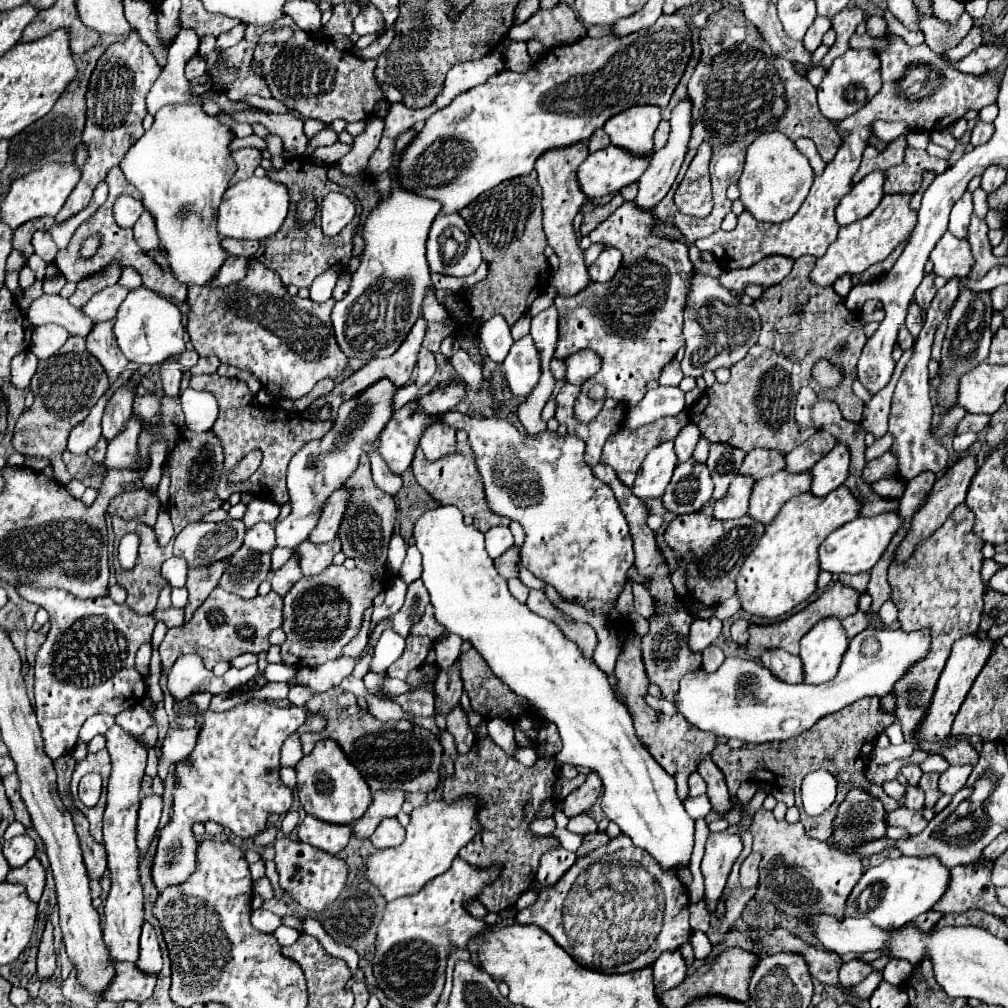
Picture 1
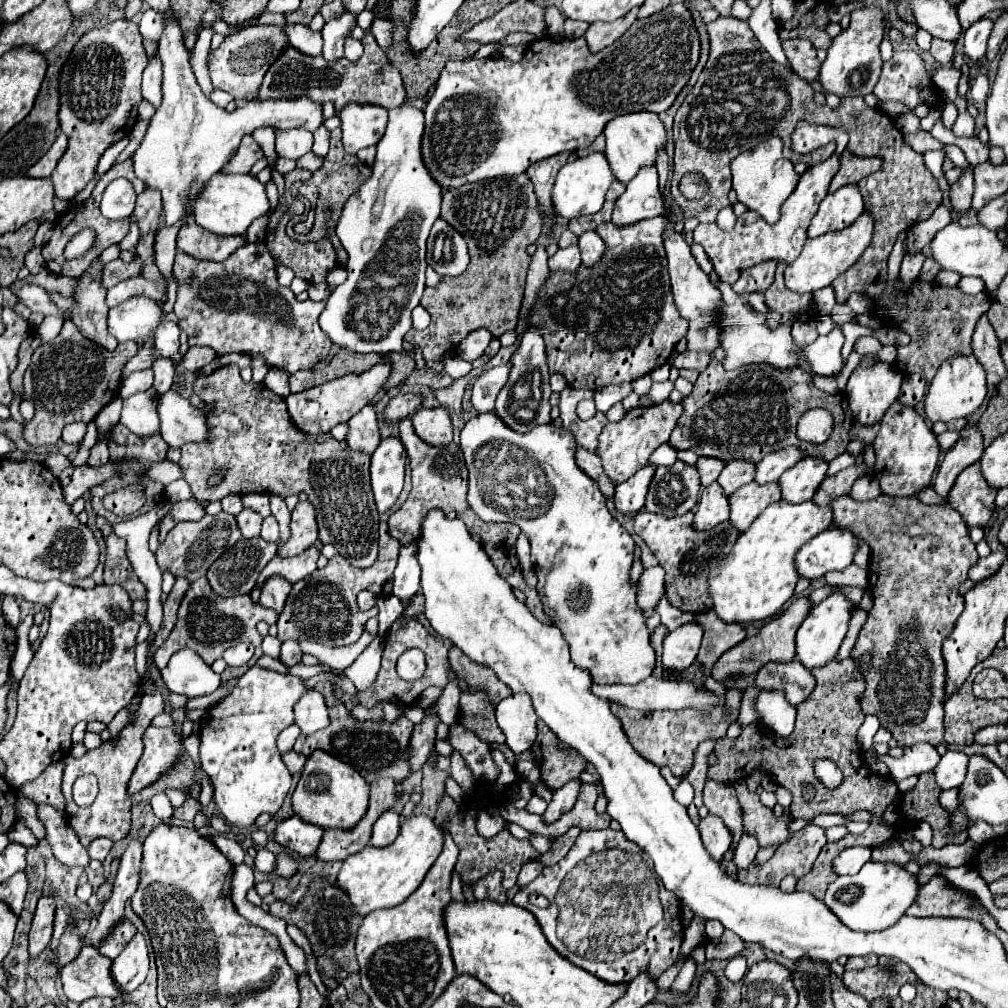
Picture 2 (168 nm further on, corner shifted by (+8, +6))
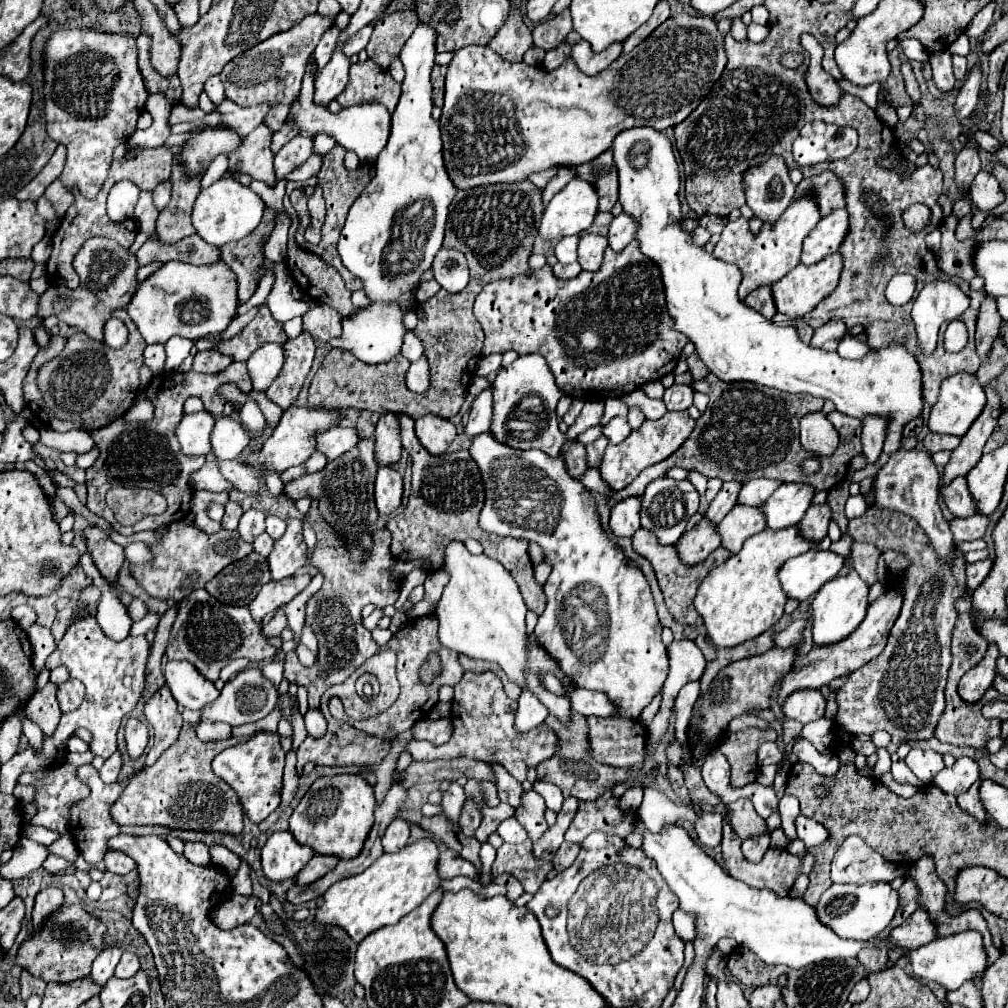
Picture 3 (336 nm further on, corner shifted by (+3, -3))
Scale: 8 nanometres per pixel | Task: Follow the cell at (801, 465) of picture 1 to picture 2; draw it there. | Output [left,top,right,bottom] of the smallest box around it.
[754,448,802,484]

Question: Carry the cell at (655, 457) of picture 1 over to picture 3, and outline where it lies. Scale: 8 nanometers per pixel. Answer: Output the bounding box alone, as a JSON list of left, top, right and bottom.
[611,497,641,537]

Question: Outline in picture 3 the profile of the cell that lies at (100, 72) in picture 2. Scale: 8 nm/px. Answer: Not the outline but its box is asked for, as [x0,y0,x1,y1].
[45,29,149,199]

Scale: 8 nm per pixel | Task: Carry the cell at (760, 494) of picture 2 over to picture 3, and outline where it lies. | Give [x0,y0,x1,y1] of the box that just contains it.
[717,505,767,553]

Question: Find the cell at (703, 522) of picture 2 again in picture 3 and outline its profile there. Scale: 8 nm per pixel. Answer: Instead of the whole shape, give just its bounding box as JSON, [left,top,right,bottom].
[677,515,721,565]

